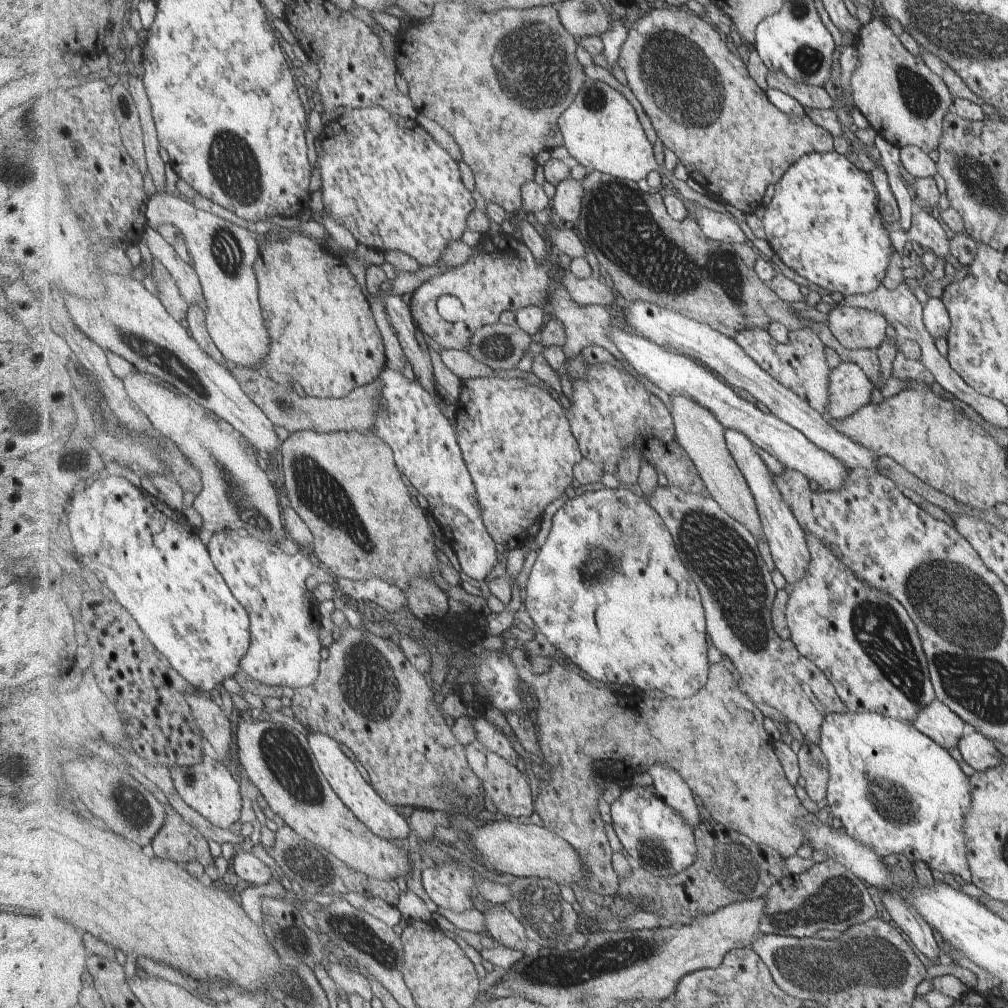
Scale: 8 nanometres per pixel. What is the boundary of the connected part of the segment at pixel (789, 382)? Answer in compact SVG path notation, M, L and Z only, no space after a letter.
M810 326L800 328L800 330L792 330L790 334L790 342L782 344L770 334L766 328L748 328L742 330L734 336L734 340L764 368L768 370L778 382L782 382L784 386L794 390L798 396L802 396L822 414L827 417L830 414L830 378L832 378L832 369L828 364L826 357L826 342L820 338L820 334L816 330L812 330Z

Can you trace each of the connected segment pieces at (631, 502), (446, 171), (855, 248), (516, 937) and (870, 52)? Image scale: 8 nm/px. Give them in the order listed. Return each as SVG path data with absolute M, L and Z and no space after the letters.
M605 487L569 499L556 512L551 533L539 551L539 557L531 570L528 581L529 614L538 626L538 631L592 678L602 680L607 684L636 686L646 692L662 690L668 696L686 700L686 698L696 696L710 682L712 663L708 658L708 648L710 648L710 644L708 644L709 620L701 588L694 580L694 576L682 556L681 549L678 548L676 537L668 528L660 512L653 505L648 504L646 499L646 496L640 497L636 495L636 492L624 487Z
M347 108L342 118L325 125L323 152L319 154L323 181L324 209L336 216L359 240L380 252L404 250L421 265L437 266L452 240L461 240L469 230L468 216L476 211L476 198L464 186L460 164L418 122L397 117L386 108Z
M840 152L829 153L812 153L801 158L786 174L784 178L776 185L775 197L770 205L766 208L763 224L765 232L767 233L767 240L770 242L773 250L777 253L779 258L792 270L799 275L804 276L818 286L828 289L832 295L837 297L849 296L850 294L872 294L876 292L880 286L884 286L884 278L886 278L886 271L888 271L888 258L890 258L890 238L888 238L888 231L884 227L884 218L878 208L879 196L878 192L874 192L874 182L872 174L868 169L861 169L850 160L847 154L840 154Z
M492 903L485 912L487 928L500 944L514 950L528 948L528 934L524 919L514 916L502 903Z
M875 12L859 36L857 47L860 50L860 66L856 66L858 70L854 70L856 74L852 82L856 107L867 117L877 134L884 136L895 147L916 145L924 152L932 152L940 146L945 116L952 111L954 96L941 76L928 68L920 55L910 54L886 23L886 18Z

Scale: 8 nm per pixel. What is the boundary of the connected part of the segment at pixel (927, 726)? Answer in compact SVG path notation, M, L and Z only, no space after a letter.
M937 698L932 704L924 706L922 712L918 712L913 725L946 750L958 748L958 740L962 740L962 736L970 730L957 713Z

